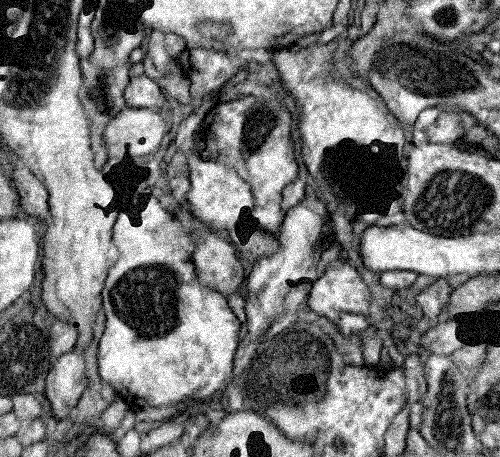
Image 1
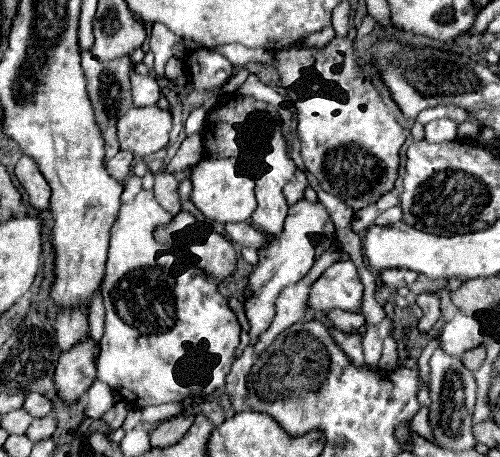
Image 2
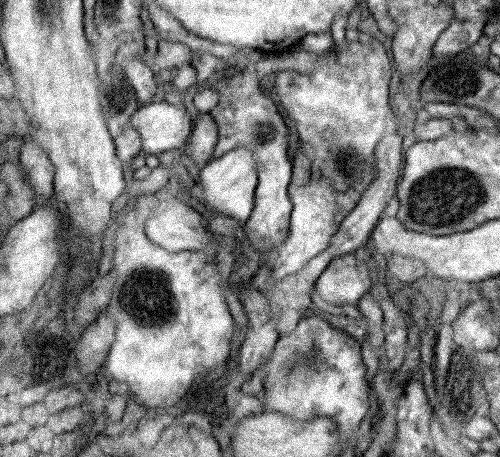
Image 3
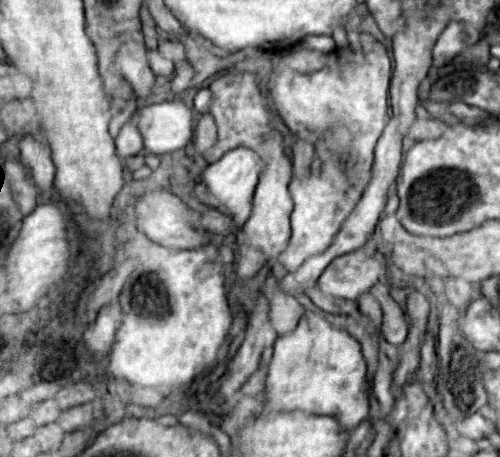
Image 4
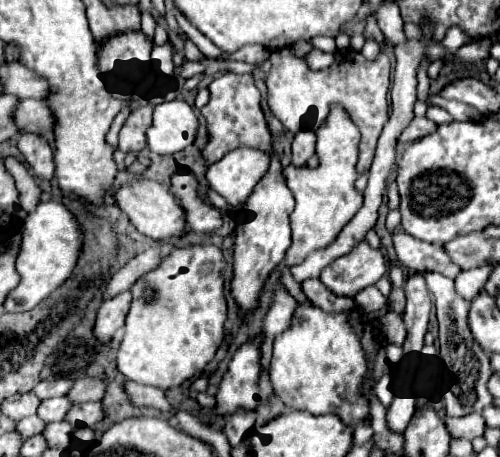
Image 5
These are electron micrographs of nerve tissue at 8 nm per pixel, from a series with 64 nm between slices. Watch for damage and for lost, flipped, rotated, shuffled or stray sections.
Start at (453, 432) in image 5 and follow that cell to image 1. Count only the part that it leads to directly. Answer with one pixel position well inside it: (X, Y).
(497, 436)

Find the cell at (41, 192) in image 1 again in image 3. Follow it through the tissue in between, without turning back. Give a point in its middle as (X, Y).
(40, 168)

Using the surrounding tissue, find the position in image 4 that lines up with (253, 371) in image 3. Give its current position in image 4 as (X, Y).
(253, 371)

